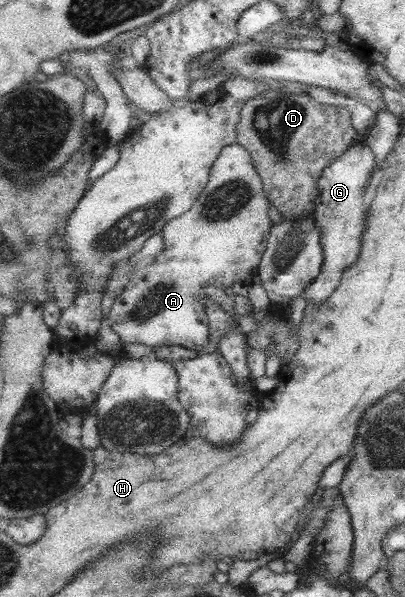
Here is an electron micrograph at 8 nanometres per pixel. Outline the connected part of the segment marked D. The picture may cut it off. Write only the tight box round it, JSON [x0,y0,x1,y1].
[236,84,363,219]

